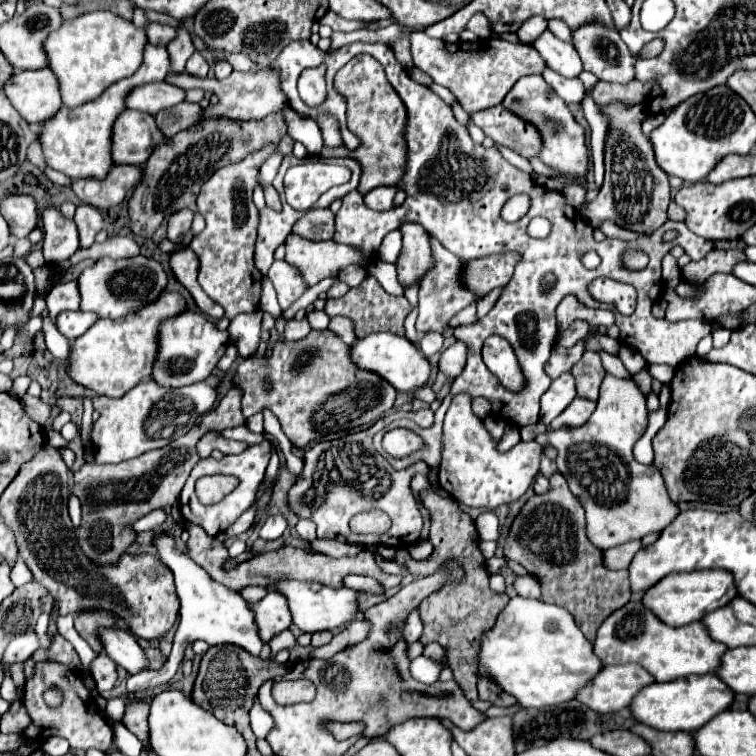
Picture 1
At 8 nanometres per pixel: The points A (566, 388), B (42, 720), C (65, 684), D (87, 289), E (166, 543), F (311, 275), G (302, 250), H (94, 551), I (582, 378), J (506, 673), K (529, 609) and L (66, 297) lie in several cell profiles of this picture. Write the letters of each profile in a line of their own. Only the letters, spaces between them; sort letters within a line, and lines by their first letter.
A
B C
D
E
F G
H
I
J K
L

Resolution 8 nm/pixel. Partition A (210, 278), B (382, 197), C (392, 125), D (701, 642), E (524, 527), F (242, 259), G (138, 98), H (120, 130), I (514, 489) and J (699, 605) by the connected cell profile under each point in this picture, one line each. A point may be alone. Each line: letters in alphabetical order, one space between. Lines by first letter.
A F
B
C
D
E
G
H
I
J

